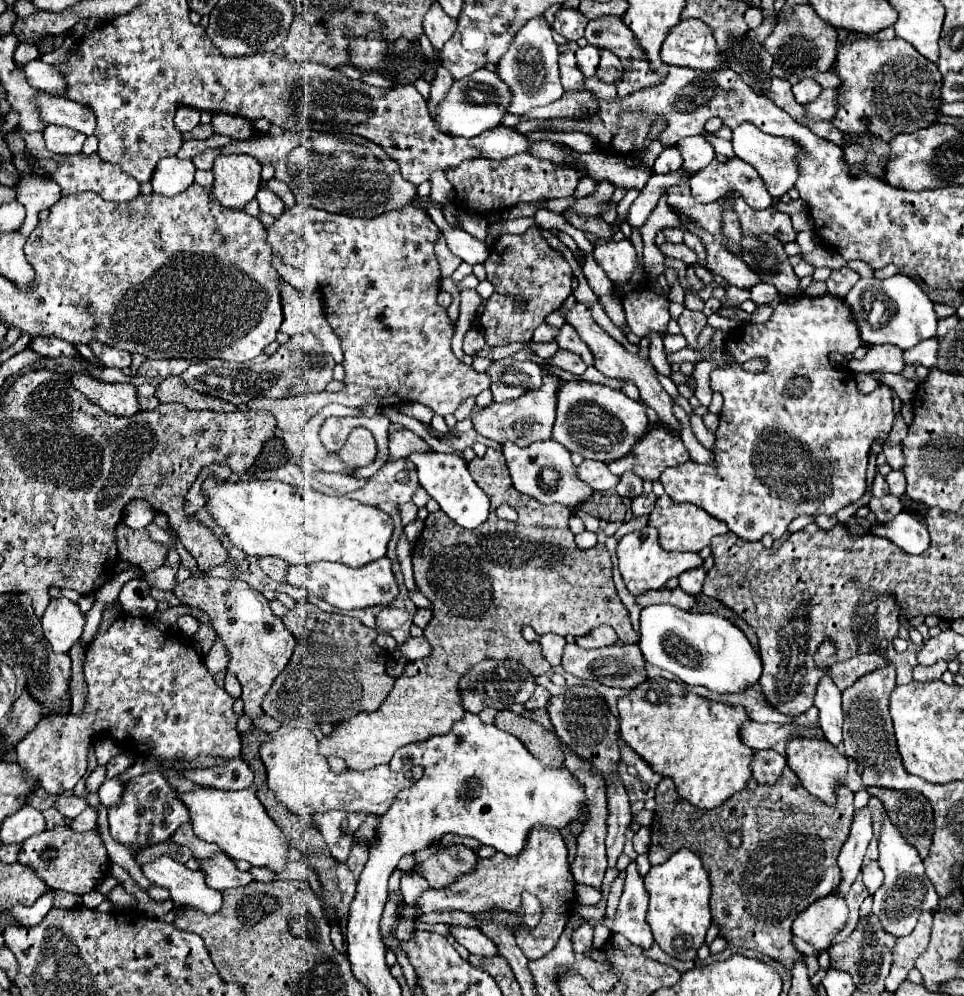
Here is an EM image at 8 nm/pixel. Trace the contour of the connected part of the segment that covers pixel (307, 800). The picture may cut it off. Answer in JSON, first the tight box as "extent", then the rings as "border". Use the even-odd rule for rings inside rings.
{"extent":[260,722,412,816],"border":[[[308,722],[308,724],[296,724],[296,728],[290,728],[290,726],[281,724],[276,732],[270,734],[270,740],[260,746],[260,756],[262,756],[262,762],[268,772],[270,792],[290,792],[290,798],[294,798],[294,808],[300,808],[300,812],[294,812],[294,814],[302,814],[302,816],[308,816],[308,808],[310,808],[310,814],[318,814],[318,812],[326,812],[326,810],[334,810],[334,808],[356,810],[356,812],[366,812],[366,814],[386,814],[390,810],[390,804],[394,804],[398,792],[402,792],[404,788],[408,788],[412,784],[406,778],[406,774],[394,772],[386,764],[374,766],[364,772],[352,772],[352,770],[344,770],[342,774],[332,772],[326,758],[318,754],[320,739],[317,739],[314,733],[317,725]]]}

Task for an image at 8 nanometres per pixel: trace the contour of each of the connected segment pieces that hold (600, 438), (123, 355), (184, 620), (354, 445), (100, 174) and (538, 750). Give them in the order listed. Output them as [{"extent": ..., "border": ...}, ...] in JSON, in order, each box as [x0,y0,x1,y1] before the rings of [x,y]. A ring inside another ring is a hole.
[{"extent":[552,380,648,462],"border":[[[562,380],[556,394],[556,422],[552,438],[582,458],[610,462],[626,456],[646,434],[648,418],[644,406],[620,390],[586,380]]]},{"extent":[90,342,132,370],"border":[[[90,342],[90,348],[96,354],[96,358],[100,358],[104,362],[104,366],[108,366],[108,368],[124,370],[124,368],[130,368],[130,364],[132,364],[132,354],[130,352],[116,350],[116,348],[98,344],[98,342]]]},{"extent":[178,616,200,638],"border":[[[180,616],[178,618],[178,630],[184,632],[186,636],[192,638],[198,632],[198,628],[200,628],[200,620],[198,618],[194,618],[194,616]]]},{"extent":[338,428,376,474],"border":[[[354,428],[340,448],[338,458],[344,462],[344,474],[352,474],[360,466],[368,466],[376,458],[376,442],[370,430]]]},{"extent":[50,152,140,202],"border":[[[84,152],[74,154],[74,156],[62,156],[62,162],[58,162],[58,168],[50,178],[62,188],[62,196],[92,190],[92,192],[100,194],[104,200],[126,202],[126,200],[132,200],[134,196],[140,194],[140,184],[130,174],[126,174],[122,168],[118,168],[118,164],[104,162],[98,156],[98,152],[88,154],[88,156]]]},{"extent":[494,710,564,764],"border":[[[498,710],[494,726],[514,734],[538,760],[544,764],[564,764],[564,752],[560,748],[560,740],[556,732],[546,730],[544,726],[512,712],[512,710]]]}]

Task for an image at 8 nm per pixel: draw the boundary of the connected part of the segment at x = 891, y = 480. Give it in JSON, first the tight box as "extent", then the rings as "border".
{"extent":[886,470,906,496],"border":[[[892,470],[892,472],[886,476],[886,482],[888,482],[892,494],[896,494],[896,496],[902,496],[902,494],[904,494],[904,490],[906,490],[906,480],[904,480],[902,470]]]}

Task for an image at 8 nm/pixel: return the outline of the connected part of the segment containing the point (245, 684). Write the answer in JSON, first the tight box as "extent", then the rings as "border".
{"extent":[172,578,294,720],"border":[[[188,578],[184,582],[178,582],[172,588],[172,594],[182,604],[200,608],[210,616],[216,636],[222,638],[230,654],[228,670],[234,672],[238,682],[242,684],[244,712],[252,720],[260,716],[264,694],[272,686],[274,678],[286,668],[294,652],[294,636],[286,630],[282,620],[272,614],[268,600],[238,578]]]}

